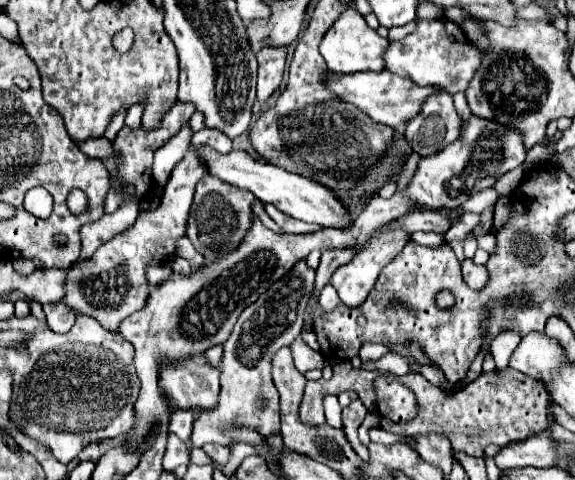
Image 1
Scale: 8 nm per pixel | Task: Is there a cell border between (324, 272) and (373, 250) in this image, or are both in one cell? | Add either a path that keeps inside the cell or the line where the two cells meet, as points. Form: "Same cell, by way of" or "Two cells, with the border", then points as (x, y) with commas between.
Two cells, with the border (331, 284), (331, 278), (336, 269), (349, 263), (352, 257), (359, 251), (359, 248)

